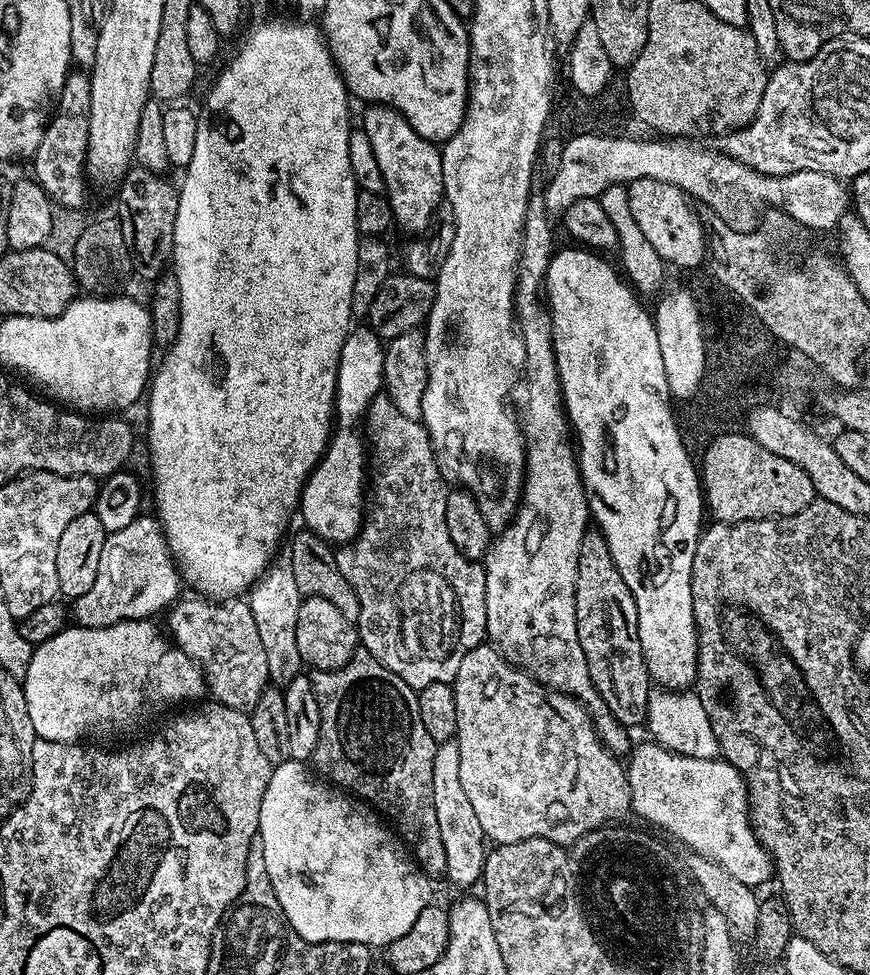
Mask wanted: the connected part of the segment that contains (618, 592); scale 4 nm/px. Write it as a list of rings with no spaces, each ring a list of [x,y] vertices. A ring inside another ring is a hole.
[[[599,530],[585,532],[578,546],[574,606],[578,642],[582,642],[582,654],[586,654],[586,666],[602,702],[625,728],[632,730],[635,724],[643,725],[648,719],[650,677],[638,638],[638,610]]]

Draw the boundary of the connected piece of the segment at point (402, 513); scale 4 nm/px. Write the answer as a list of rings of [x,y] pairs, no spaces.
[[[379,394],[372,399],[368,407],[366,417],[366,440],[370,445],[370,468],[376,473],[370,476],[370,492],[376,495],[376,501],[371,501],[366,515],[363,517],[360,525],[360,533],[356,535],[355,540],[347,546],[341,547],[336,552],[336,561],[342,570],[342,574],[350,582],[354,594],[358,594],[358,606],[360,613],[355,623],[358,625],[358,640],[362,645],[363,651],[369,652],[386,670],[398,674],[402,682],[406,682],[412,688],[417,690],[430,686],[434,682],[443,684],[452,684],[458,674],[458,666],[462,666],[462,658],[470,650],[474,650],[482,643],[486,636],[486,578],[484,577],[483,563],[475,560],[467,560],[458,552],[458,548],[450,540],[449,531],[446,530],[446,500],[449,489],[446,487],[446,481],[440,475],[432,443],[428,437],[428,431],[424,428],[420,420],[411,420],[404,414],[398,414],[394,402],[386,394]]]

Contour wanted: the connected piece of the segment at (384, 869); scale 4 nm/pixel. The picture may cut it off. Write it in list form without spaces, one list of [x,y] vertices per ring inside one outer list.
[[[289,759],[275,765],[270,774],[270,786],[266,786],[266,794],[262,798],[260,811],[260,830],[262,838],[262,858],[266,858],[266,874],[270,878],[270,886],[274,886],[274,894],[286,914],[288,924],[306,942],[321,944],[322,942],[358,942],[369,946],[387,946],[394,938],[402,938],[410,926],[414,926],[418,914],[433,899],[429,877],[424,875],[421,868],[412,859],[405,843],[395,831],[369,805],[337,790],[331,783],[314,775],[313,769],[307,763]]]

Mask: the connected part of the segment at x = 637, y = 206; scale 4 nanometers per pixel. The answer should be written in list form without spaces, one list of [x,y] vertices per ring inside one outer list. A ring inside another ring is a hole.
[[[650,178],[636,180],[627,185],[630,198],[630,210],[634,213],[634,222],[642,229],[646,242],[658,250],[665,265],[676,268],[696,268],[705,263],[706,253],[710,247],[706,239],[706,224],[700,221],[698,213],[692,209],[693,201],[678,186]]]

